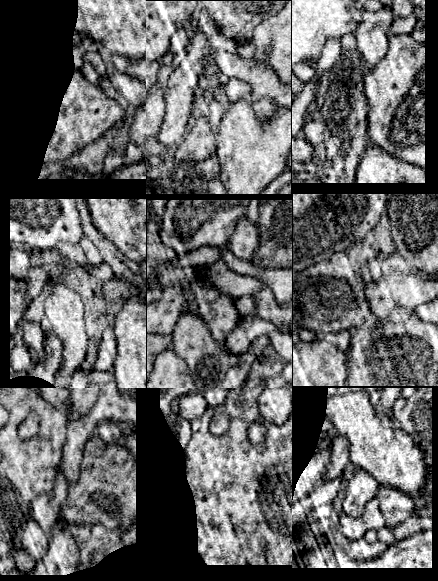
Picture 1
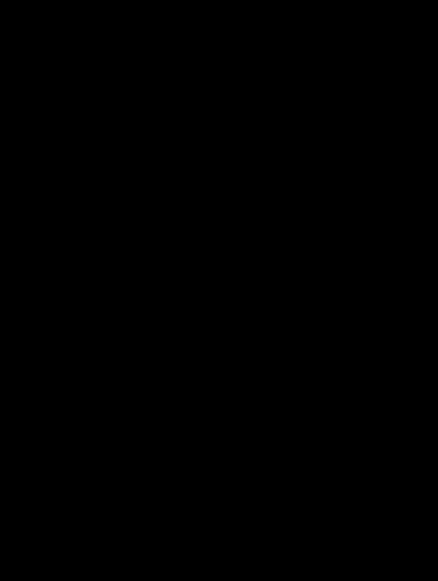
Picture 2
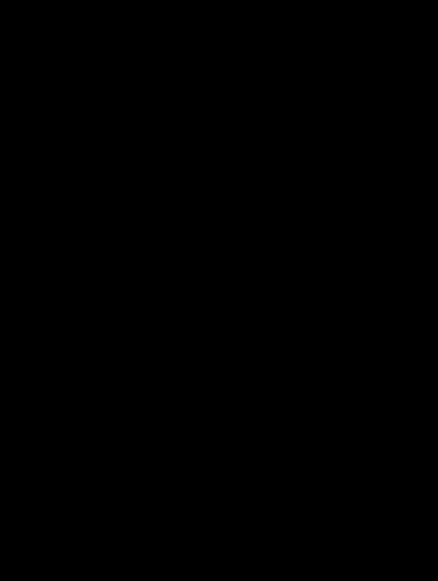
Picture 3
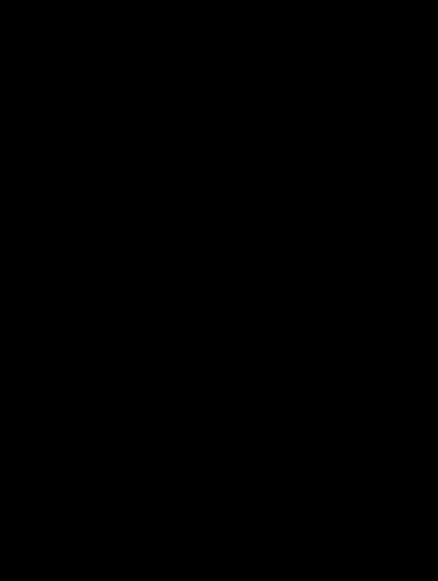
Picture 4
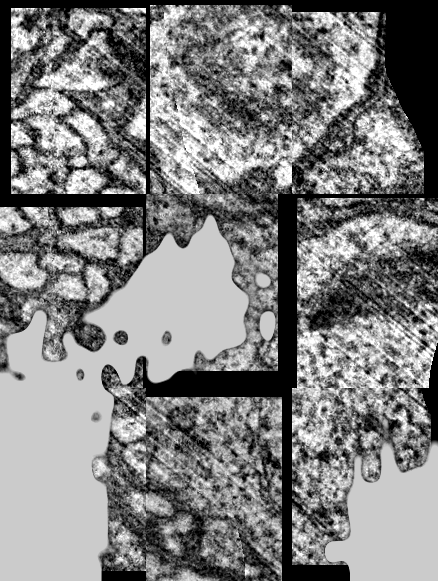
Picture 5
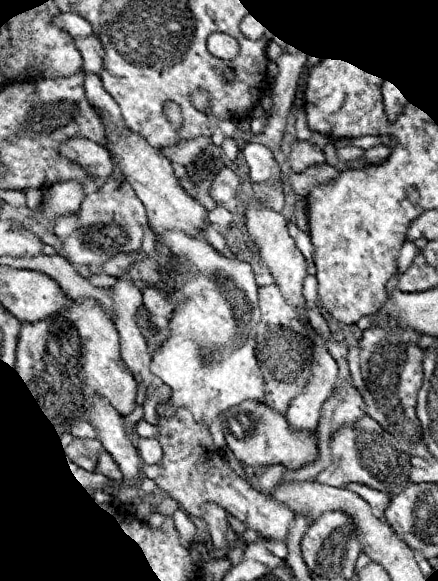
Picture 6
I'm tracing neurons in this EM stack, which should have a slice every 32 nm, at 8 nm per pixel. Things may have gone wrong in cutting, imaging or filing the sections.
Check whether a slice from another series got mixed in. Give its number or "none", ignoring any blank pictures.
5

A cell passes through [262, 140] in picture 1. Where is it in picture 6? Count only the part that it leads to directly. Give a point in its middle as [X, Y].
[148, 171]

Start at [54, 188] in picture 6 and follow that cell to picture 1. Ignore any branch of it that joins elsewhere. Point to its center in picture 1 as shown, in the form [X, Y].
[16, 262]

